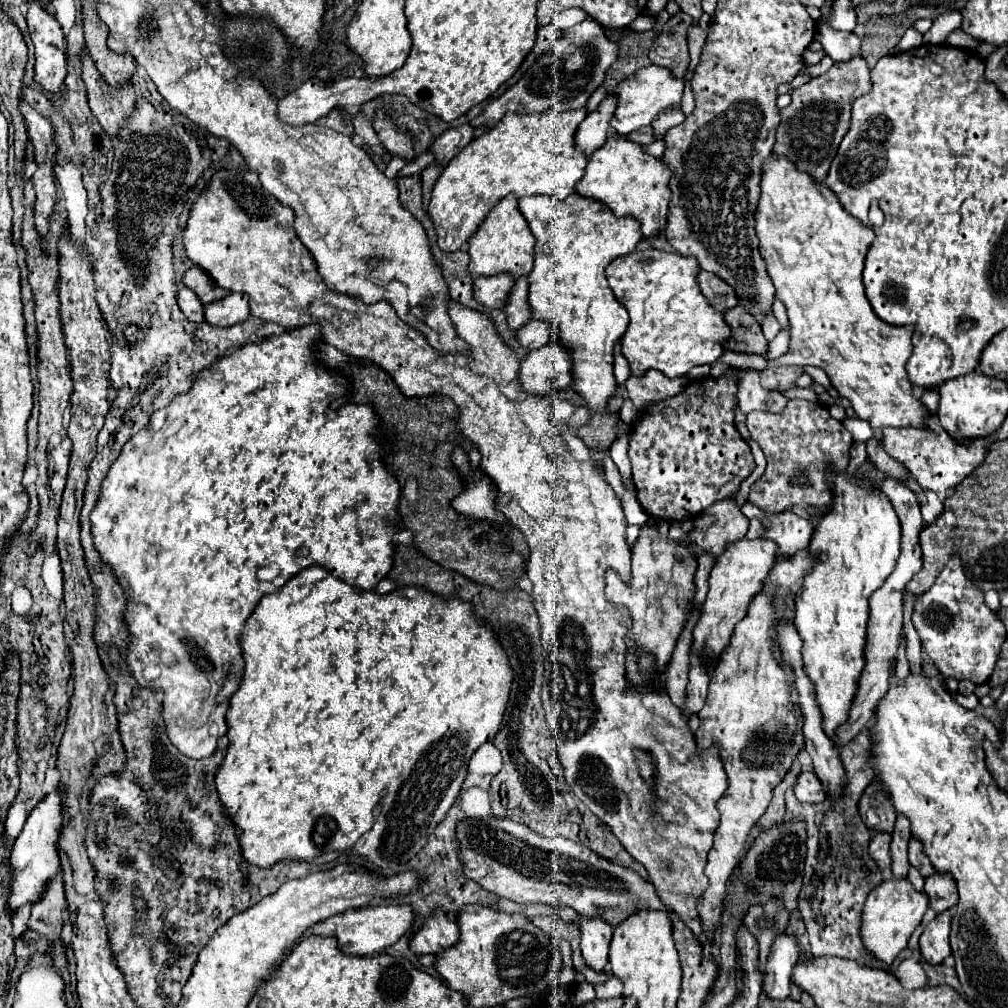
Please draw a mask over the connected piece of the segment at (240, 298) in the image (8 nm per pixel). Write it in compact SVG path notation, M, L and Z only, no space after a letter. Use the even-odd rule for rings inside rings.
M231 293L221 301L205 305L205 321L219 327L231 327L249 317L249 297L245 293Z

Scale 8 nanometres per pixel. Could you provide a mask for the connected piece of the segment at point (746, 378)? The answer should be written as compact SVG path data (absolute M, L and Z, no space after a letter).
M755 369L739 373L739 409L743 415L751 411L763 411L765 405L787 405L787 397L779 391L767 391L759 383Z

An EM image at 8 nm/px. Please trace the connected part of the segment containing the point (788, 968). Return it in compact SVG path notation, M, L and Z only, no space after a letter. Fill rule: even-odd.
M777 935L765 967L765 991L775 999L789 997L789 979L799 957L797 941L791 935Z

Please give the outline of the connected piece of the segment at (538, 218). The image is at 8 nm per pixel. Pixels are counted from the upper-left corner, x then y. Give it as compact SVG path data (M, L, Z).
M573 193L565 203L551 195L531 195L519 199L519 211L527 219L537 239L535 267L529 275L529 303L535 319L553 323L553 341L573 349L573 389L583 395L587 407L595 411L591 425L575 433L591 447L591 455L601 463L603 449L615 441L615 417L603 409L615 391L613 345L629 325L629 313L611 293L605 267L619 255L633 253L643 239L635 217L615 217L607 205L591 197Z

